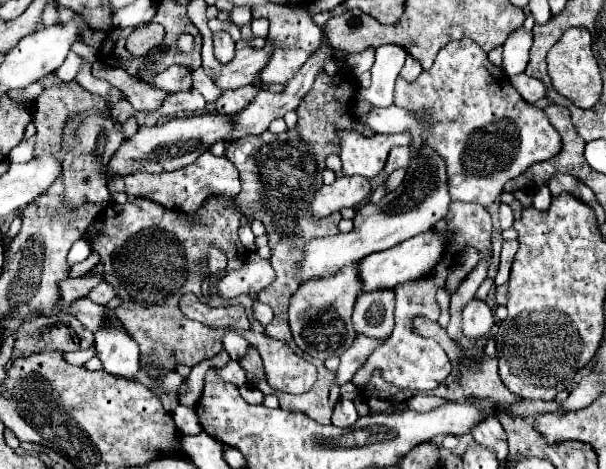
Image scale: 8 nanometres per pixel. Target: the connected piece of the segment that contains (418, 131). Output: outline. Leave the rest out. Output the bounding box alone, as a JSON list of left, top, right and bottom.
[358,106,424,148]

